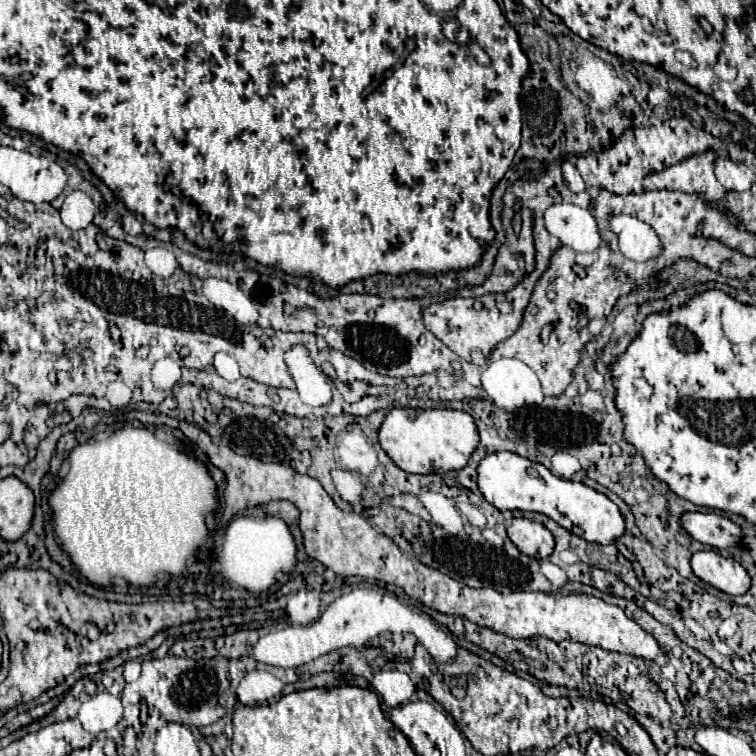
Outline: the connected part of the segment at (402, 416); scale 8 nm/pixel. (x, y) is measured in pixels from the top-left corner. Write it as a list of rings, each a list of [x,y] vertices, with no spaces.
[[[392,408],[380,426],[378,442],[388,458],[408,474],[446,474],[466,466],[472,450],[476,448],[478,430],[472,416],[466,412],[450,408]]]

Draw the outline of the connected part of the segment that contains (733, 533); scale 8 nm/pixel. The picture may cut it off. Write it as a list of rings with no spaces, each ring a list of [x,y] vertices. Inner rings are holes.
[[[684,512],[680,518],[684,530],[698,542],[708,544],[712,548],[728,548],[740,546],[742,532],[740,528],[718,514],[702,514],[702,512]]]

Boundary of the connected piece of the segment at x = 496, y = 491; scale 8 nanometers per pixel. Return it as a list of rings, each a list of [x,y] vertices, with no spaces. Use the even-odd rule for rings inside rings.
[[[494,452],[478,464],[478,488],[482,496],[502,512],[540,512],[588,542],[608,544],[624,534],[624,518],[608,496],[584,486],[582,482],[562,480],[546,466],[512,452]]]

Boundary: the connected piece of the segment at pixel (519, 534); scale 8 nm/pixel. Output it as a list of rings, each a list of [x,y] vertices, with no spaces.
[[[514,518],[508,526],[508,538],[530,558],[548,558],[554,550],[554,538],[548,528],[528,518]]]

